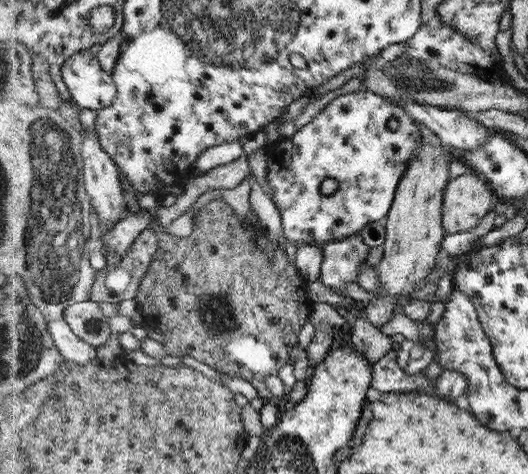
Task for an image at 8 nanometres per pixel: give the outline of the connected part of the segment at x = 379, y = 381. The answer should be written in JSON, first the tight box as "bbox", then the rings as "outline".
{"bbox":[370,350,434,392],"outline":[[[390,350],[380,360],[377,360],[372,367],[372,378],[370,386],[374,390],[384,392],[415,392],[418,389],[430,390],[433,392],[434,383],[424,373],[408,374],[399,367],[395,353]]]}

